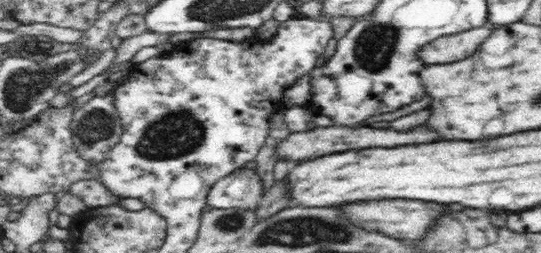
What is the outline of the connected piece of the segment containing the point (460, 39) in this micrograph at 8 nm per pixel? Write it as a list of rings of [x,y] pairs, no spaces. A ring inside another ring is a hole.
[[[487,24],[479,29],[435,39],[431,45],[422,47],[423,61],[427,61],[431,65],[439,65],[439,63],[455,63],[459,59],[467,59],[477,53],[477,49],[485,43],[485,39],[491,33],[493,33],[493,29],[489,29],[489,24]]]

